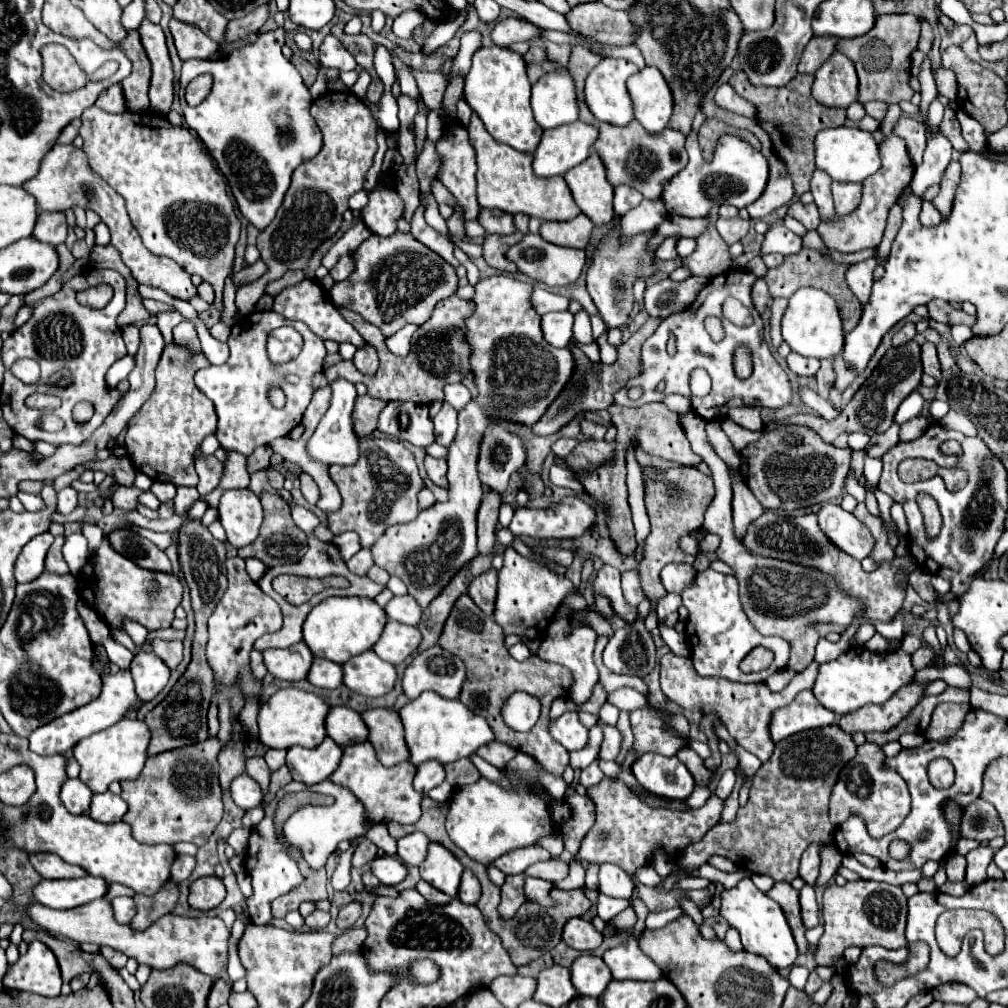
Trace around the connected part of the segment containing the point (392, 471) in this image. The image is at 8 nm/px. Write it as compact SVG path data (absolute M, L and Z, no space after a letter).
M376 437L362 439L360 461L352 467L330 465L330 479L340 489L342 507L328 515L328 527L334 535L356 531L362 547L372 547L390 525L408 523L420 513L416 495L424 487L424 481L418 475L414 455L400 441Z

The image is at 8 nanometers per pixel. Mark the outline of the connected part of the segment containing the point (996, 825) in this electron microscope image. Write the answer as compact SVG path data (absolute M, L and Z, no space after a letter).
M978 799L976 803L968 805L968 809L962 815L962 837L978 839L978 841L990 841L994 837L1004 835L1004 827L1000 821L998 811L994 805L990 805L984 799Z

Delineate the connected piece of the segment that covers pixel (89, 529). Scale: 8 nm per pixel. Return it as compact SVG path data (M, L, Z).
M78 521L82 526L82 534L88 541L88 549L91 554L95 553L100 547L104 537L103 531L96 524L89 524L83 521Z

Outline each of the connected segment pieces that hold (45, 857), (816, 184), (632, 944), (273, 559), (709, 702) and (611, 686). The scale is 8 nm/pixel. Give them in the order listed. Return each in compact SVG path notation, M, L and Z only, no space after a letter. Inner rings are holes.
M32 853L30 861L44 879L74 879L88 875L82 867L62 861L56 853ZM56 875L64 875L64 877L56 877Z
M816 169L812 175L812 195L814 195L814 203L818 205L820 217L822 219L832 219L834 211L834 203L832 203L832 193L830 193L830 183L832 179L826 175L826 171Z
M632 895L634 909L638 913L638 921L632 927L632 933L620 943L618 947L612 947L604 953L604 961L612 971L614 979L634 979L634 981L656 981L662 977L662 969L642 953L638 947L638 937L642 937L646 925L644 919L648 915L648 907L642 905L638 895Z
M264 493L260 497L262 501L262 507L264 507L264 521L262 521L262 527L260 527L260 535L256 537L254 543L246 545L244 549L238 549L238 557L242 559L248 559L248 557L256 557L260 559L266 567L274 567L274 565L286 565L286 563L298 563L304 553L308 551L308 543L306 543L306 535L292 523L292 517L290 517L290 505L280 499L280 497L274 497L270 493Z
M670 651L660 659L660 685L666 697L684 709L698 711L698 713L718 713L720 721L728 727L730 735L738 741L740 747L754 753L760 761L768 761L774 751L774 741L768 731L772 713L792 703L800 691L812 689L818 675L818 668L819 664L812 661L802 673L796 673L796 677L788 683L786 689L774 693L764 683L742 685L742 683L732 683L728 679L720 679L720 677L700 677L696 675L692 661L688 657L678 657Z
M606 635L598 637L598 641L596 641L596 651L594 651L594 663L596 663L596 667L600 669L600 683L604 685L604 689L610 693L610 691L616 691L616 689L620 689L620 687L634 687L634 689L638 689L640 693L646 693L646 685L644 685L644 681L642 681L640 677L616 675L616 673L612 673L612 671L606 669L606 665L602 663L602 649L604 649L606 643L608 643L608 637L606 637Z

